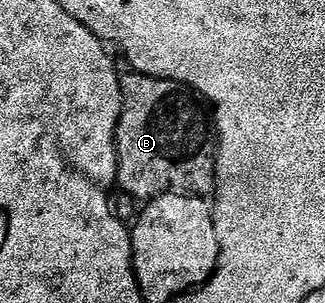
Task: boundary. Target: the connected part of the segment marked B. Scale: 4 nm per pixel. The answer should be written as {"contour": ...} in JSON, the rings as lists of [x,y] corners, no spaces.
{"contour":[[[132,70],[126,73],[121,76],[123,107],[117,127],[119,188],[140,202],[169,193],[212,197],[217,187],[218,138],[206,101],[174,80],[160,80]]]}

